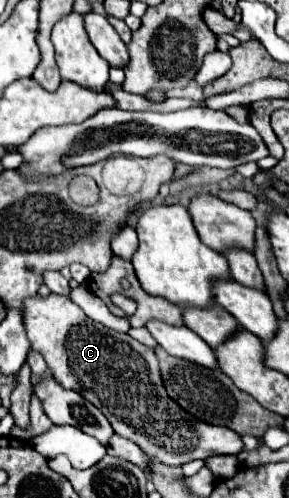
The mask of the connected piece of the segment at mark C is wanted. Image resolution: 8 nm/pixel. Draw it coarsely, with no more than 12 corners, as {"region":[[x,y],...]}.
{"region":[[50,293],[22,305],[54,379],[170,467],[236,455],[166,395],[154,349]]}

